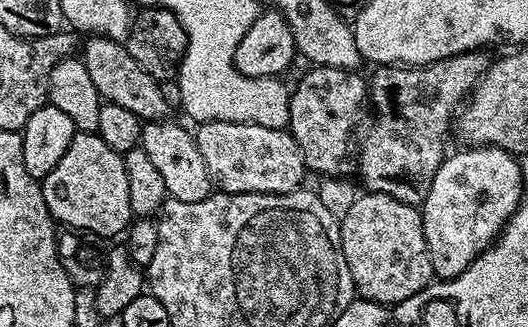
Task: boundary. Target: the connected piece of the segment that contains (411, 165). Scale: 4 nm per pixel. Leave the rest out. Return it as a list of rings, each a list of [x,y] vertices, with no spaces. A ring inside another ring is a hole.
[[[485,49],[473,50],[429,66],[382,64],[375,69],[370,78],[374,123],[362,138],[362,182],[369,193],[387,194],[421,207],[448,153],[445,138],[451,133],[456,111],[491,64],[491,55],[486,54]]]

